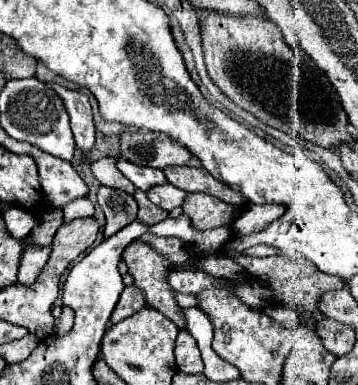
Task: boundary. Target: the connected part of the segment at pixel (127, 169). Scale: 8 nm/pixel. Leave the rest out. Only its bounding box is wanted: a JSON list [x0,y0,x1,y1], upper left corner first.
[116,159,168,191]

